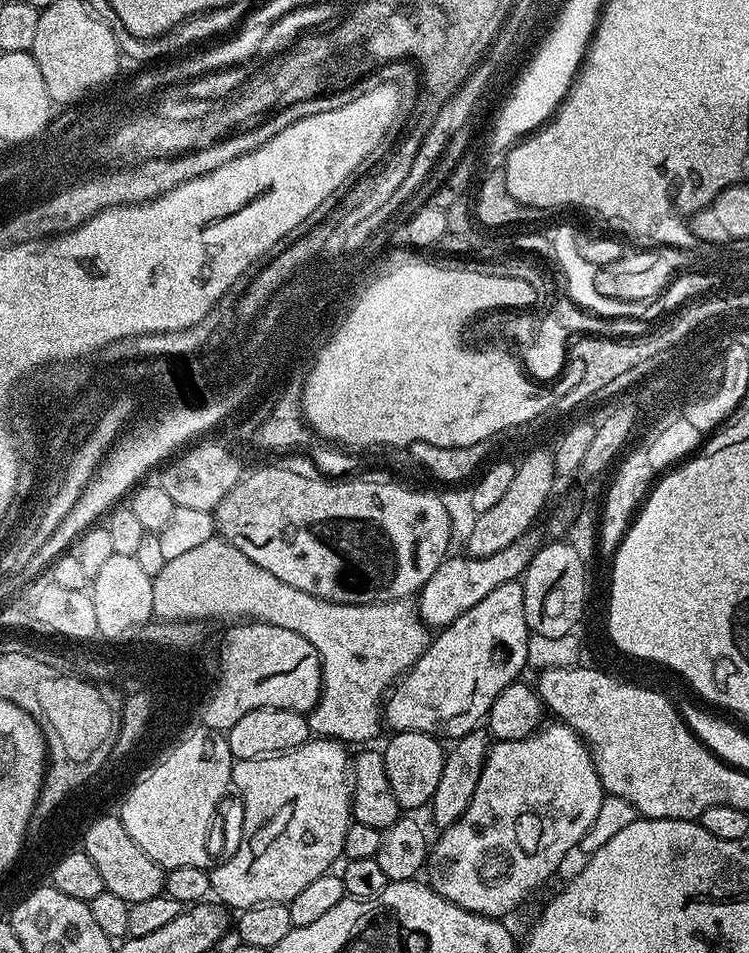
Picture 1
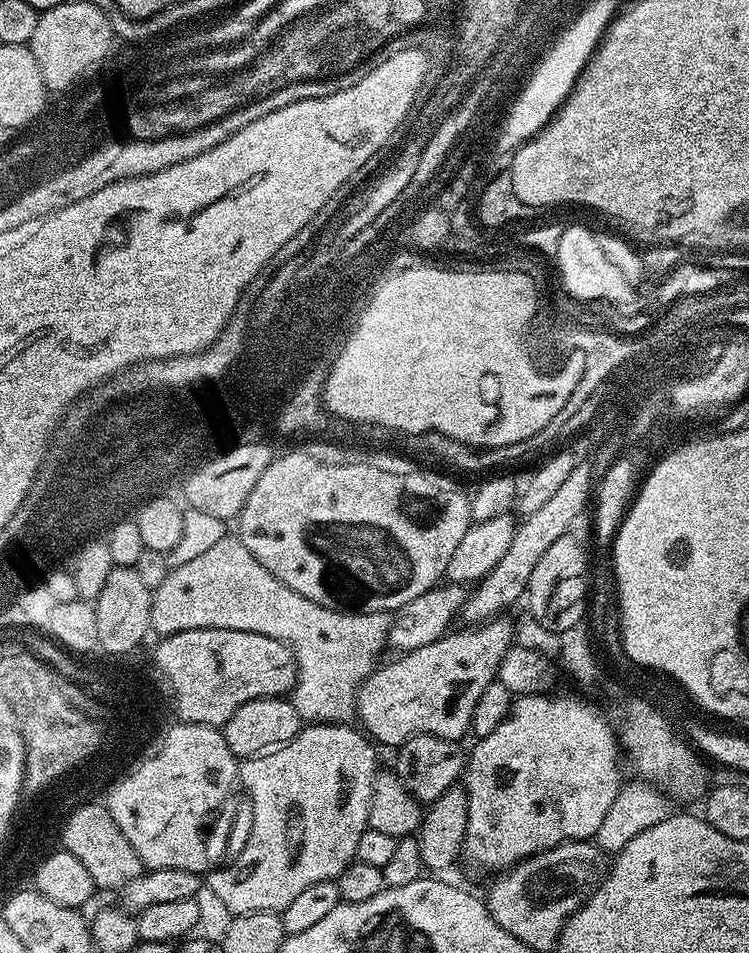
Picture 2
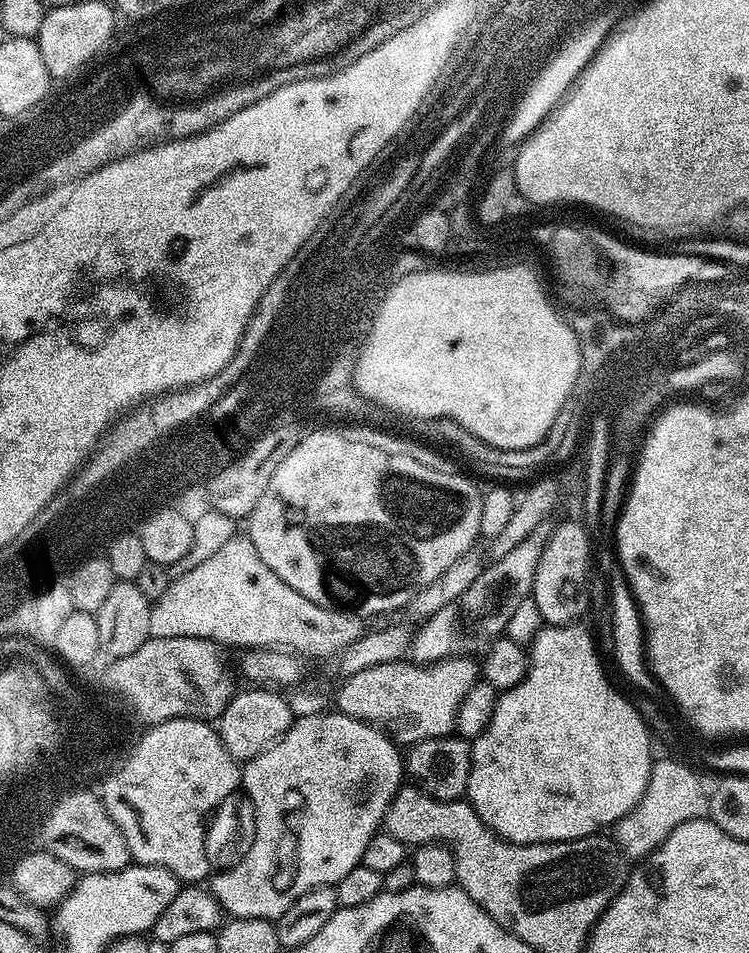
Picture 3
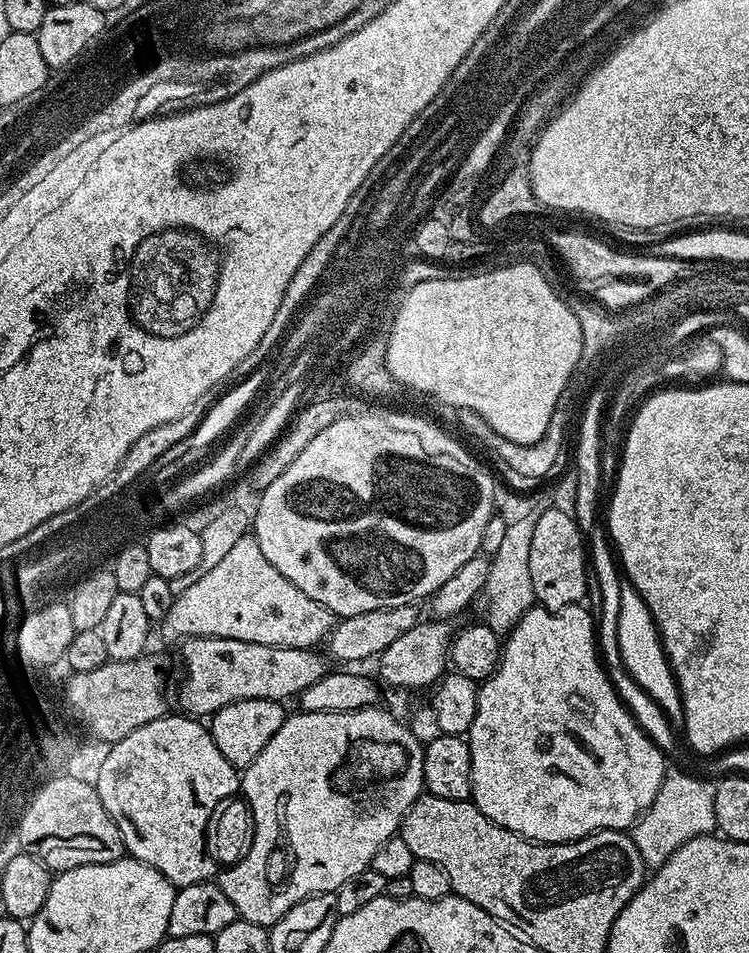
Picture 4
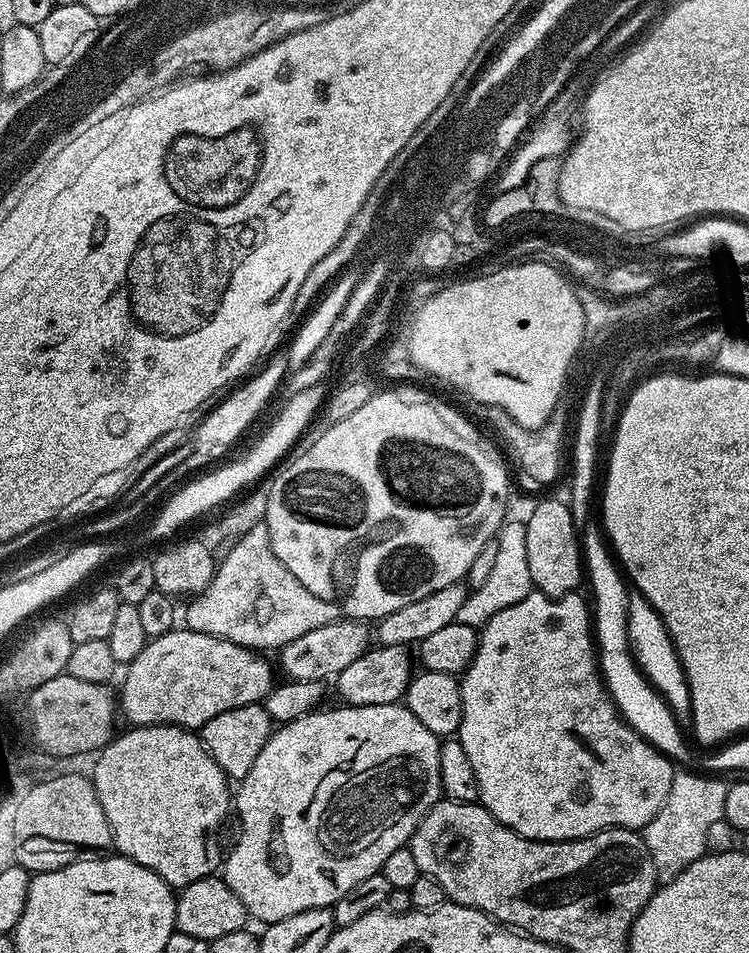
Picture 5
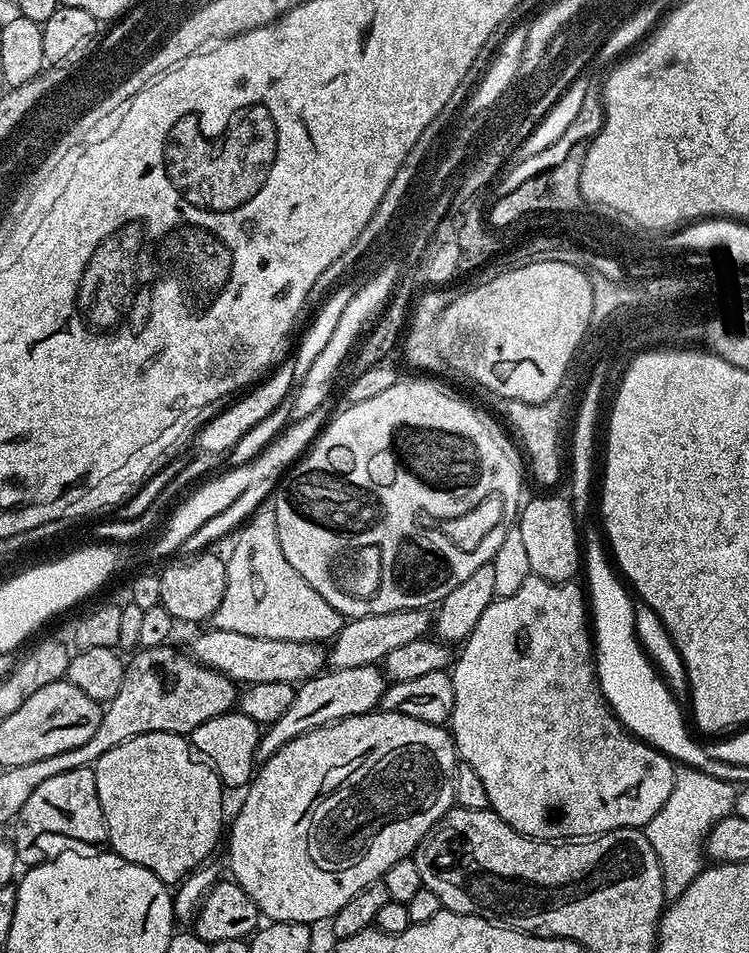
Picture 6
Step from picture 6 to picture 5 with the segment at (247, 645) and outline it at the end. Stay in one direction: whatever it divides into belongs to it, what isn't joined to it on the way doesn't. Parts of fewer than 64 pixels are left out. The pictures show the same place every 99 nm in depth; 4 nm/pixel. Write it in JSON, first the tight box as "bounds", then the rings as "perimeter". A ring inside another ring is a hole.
{"bounds":[278,618,370,681],"perimeter":[[[341,618],[330,622],[326,626],[318,626],[318,630],[310,630],[310,634],[302,634],[302,638],[294,638],[294,642],[290,642],[286,647],[279,649],[280,664],[278,660],[278,668],[285,673],[283,674],[289,680],[322,680],[331,681],[339,676],[342,670],[346,670],[346,666],[350,666],[350,662],[358,662],[358,658],[362,658],[362,654],[367,652],[370,647],[368,634],[370,638],[369,625],[362,620],[353,620],[351,618]]]}

